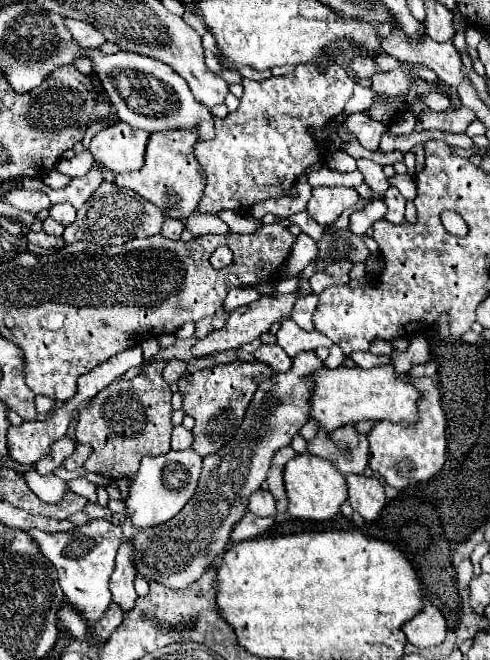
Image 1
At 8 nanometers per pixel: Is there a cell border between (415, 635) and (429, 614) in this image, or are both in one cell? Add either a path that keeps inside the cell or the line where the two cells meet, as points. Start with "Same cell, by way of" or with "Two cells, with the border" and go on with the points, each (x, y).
Same cell, by way of (423, 626)

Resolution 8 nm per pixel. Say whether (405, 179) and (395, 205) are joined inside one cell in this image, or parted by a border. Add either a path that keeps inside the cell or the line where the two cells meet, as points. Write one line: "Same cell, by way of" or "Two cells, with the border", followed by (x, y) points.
Two cells, with the border (390, 187), (398, 188), (400, 190), (400, 193), (405, 197), (406, 201)

